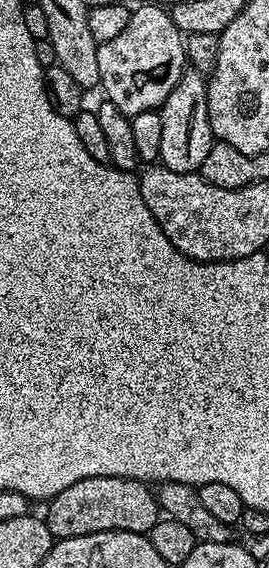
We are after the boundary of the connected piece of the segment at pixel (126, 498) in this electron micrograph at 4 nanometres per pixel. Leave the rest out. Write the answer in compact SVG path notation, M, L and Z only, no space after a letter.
M92 476L88 480L80 480L76 484L64 488L56 497L49 499L44 517L48 524L48 532L57 540L59 538L75 538L88 536L96 532L136 532L149 535L150 529L160 520L160 507L153 489L149 490L145 481L137 478L117 478L116 476Z

